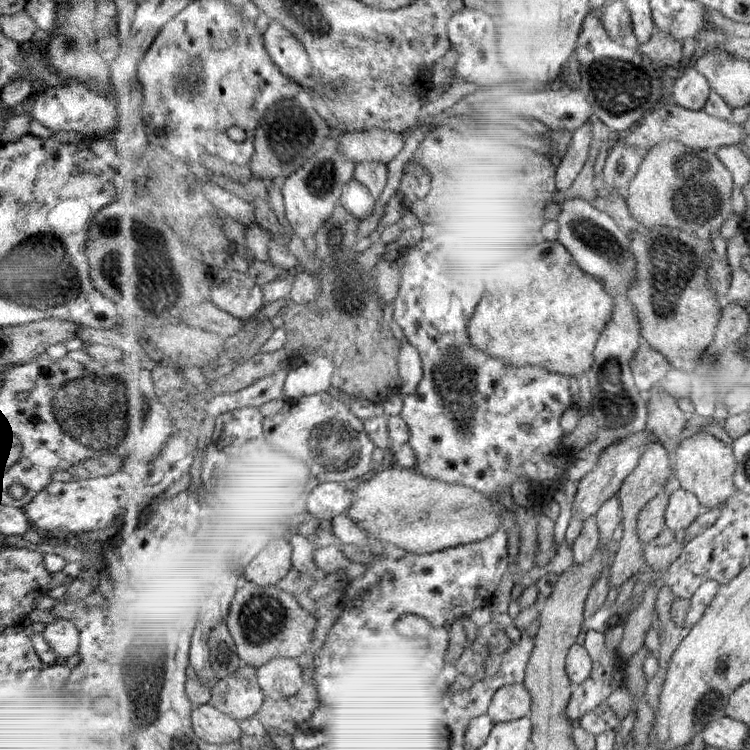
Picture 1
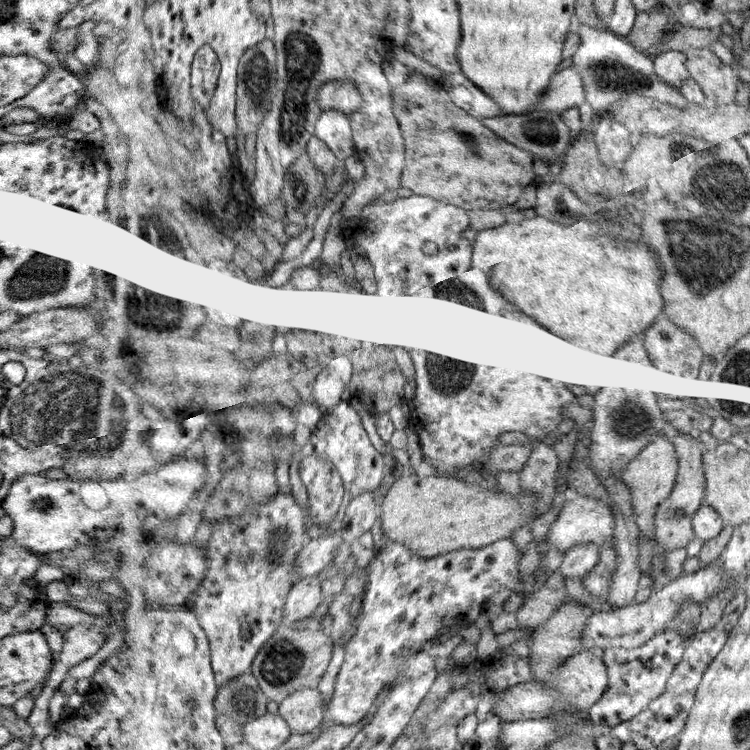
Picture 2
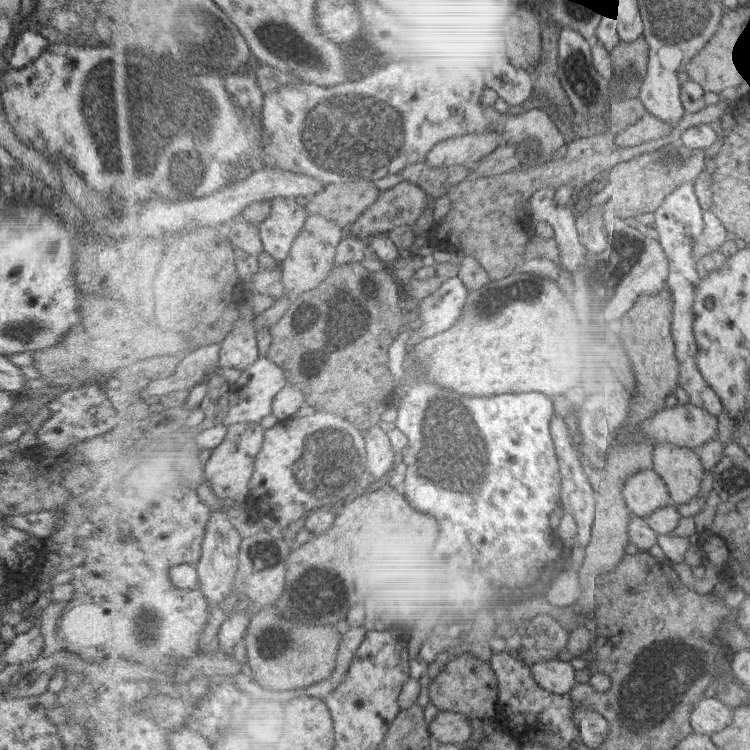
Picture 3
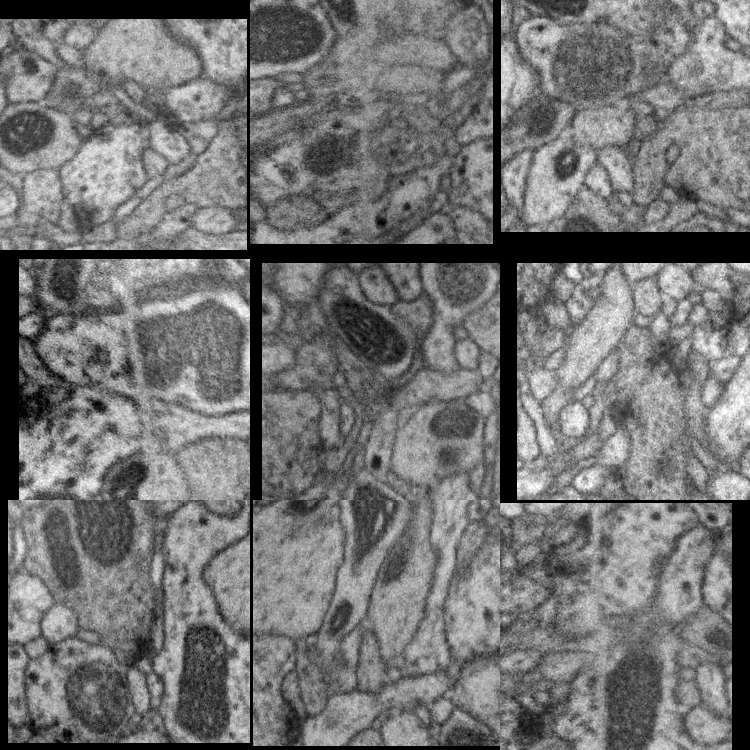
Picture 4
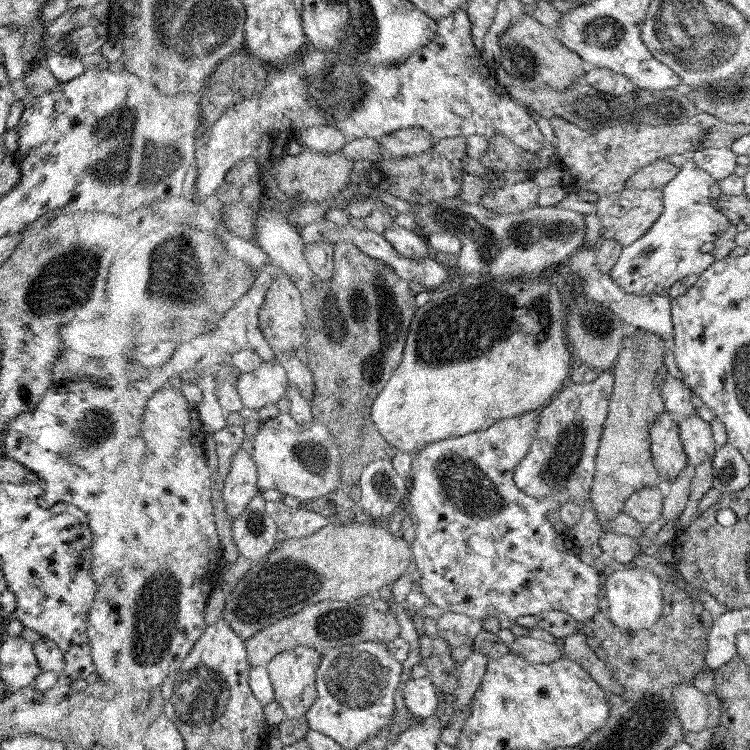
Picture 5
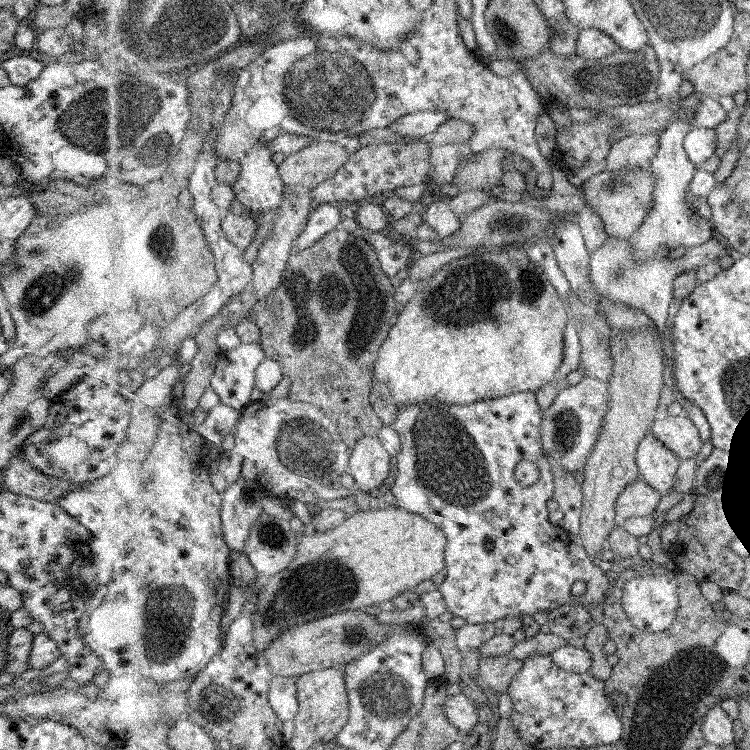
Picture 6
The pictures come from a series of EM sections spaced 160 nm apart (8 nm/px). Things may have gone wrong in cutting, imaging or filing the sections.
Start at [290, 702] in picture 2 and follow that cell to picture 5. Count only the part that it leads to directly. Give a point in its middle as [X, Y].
[294, 672]

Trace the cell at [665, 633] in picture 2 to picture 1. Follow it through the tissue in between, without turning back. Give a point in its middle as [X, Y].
[602, 682]

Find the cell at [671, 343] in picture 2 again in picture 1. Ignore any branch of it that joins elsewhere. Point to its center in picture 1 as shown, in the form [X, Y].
[651, 366]

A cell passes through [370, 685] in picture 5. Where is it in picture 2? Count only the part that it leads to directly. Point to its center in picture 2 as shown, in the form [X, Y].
[405, 606]

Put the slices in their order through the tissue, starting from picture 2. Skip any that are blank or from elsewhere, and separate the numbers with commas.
2, 1, 4, 3, 6, 5

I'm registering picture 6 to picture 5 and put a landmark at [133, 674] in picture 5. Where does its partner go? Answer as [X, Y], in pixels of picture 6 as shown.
[145, 678]

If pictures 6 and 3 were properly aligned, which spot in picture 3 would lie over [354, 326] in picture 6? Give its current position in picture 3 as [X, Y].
[368, 348]

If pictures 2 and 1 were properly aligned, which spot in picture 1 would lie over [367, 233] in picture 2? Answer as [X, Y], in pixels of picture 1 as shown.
[392, 262]

